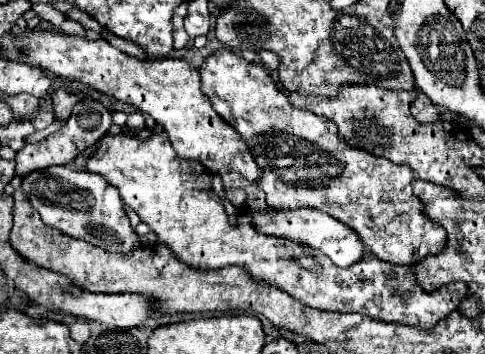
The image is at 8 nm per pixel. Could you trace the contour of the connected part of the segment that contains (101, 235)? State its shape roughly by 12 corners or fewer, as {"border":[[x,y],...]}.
{"border":[[50,166],[22,178],[44,224],[118,254],[138,246],[118,190]]}

